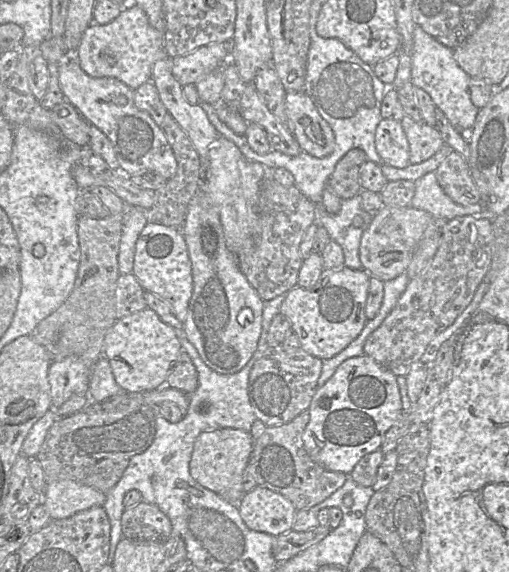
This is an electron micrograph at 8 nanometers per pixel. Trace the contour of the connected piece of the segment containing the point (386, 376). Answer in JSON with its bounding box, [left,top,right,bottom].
[302,356,403,475]

